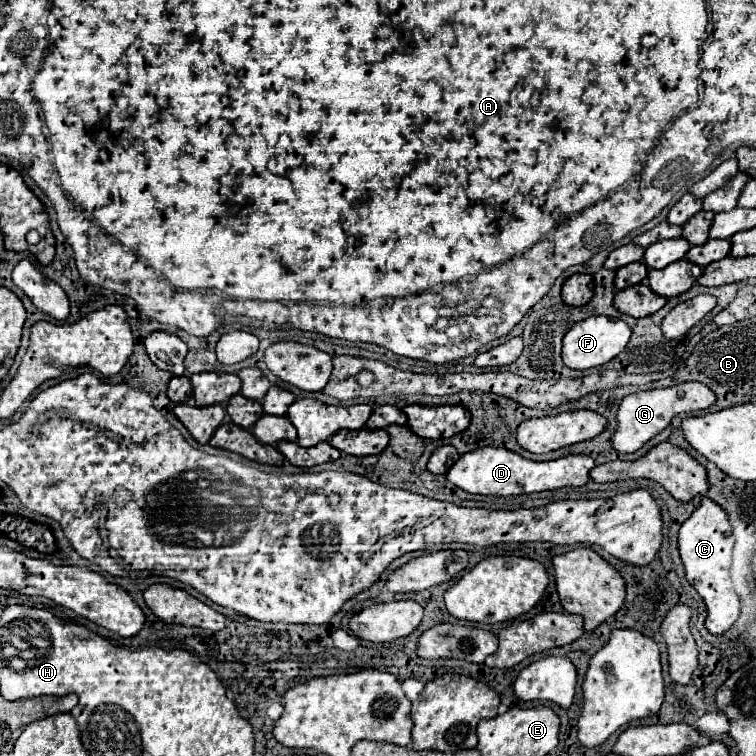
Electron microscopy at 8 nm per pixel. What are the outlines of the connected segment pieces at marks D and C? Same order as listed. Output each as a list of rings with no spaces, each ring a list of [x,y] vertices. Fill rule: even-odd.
[[[477,448],[463,454],[447,472],[447,480],[469,494],[485,496],[519,496],[543,490],[557,490],[563,486],[585,486],[589,482],[589,470],[595,468],[595,460],[589,456],[563,456],[551,462],[533,462],[505,448]]]
[[[709,498],[701,500],[701,506],[693,512],[693,516],[681,526],[679,530],[679,554],[685,564],[685,574],[691,586],[699,592],[699,596],[705,600],[707,606],[707,620],[705,626],[711,634],[723,634],[727,632],[741,614],[741,602],[739,594],[733,588],[733,582],[729,578],[731,568],[731,550],[733,550],[733,538],[727,534],[731,530],[727,514],[719,504],[715,504]]]

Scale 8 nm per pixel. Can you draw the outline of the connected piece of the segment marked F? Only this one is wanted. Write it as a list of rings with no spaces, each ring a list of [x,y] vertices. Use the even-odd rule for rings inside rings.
[[[591,316],[587,320],[577,322],[563,338],[563,362],[575,370],[589,370],[613,360],[627,346],[631,336],[631,328],[627,322],[605,316]]]

